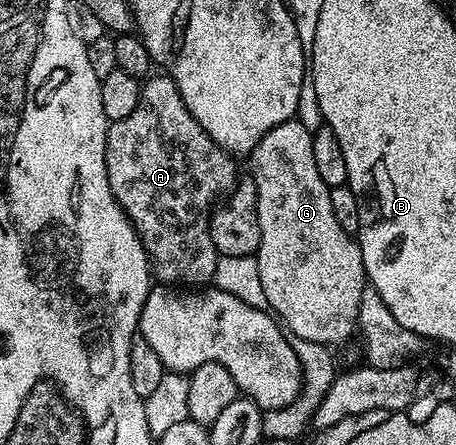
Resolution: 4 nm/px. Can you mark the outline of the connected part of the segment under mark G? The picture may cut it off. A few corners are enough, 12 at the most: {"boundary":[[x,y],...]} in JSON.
{"boundary":[[312,131],[248,155],[261,297],[294,338],[355,335],[368,283]]}

